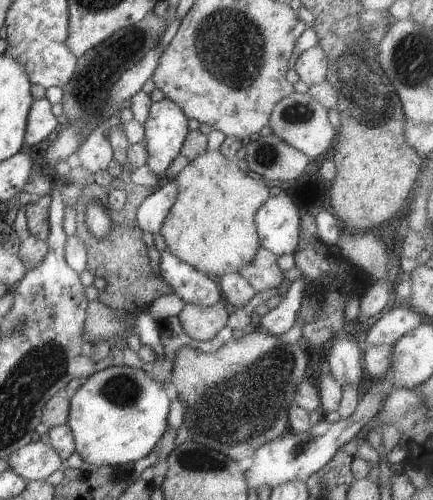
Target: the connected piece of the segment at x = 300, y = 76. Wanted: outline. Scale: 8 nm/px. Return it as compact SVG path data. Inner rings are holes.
M316 44L298 55L293 71L299 81L310 87L325 80L328 64L323 49Z

